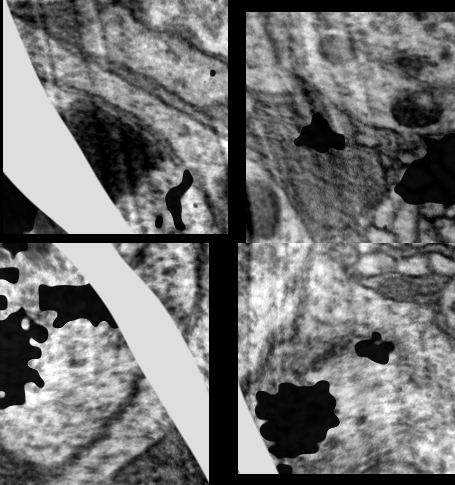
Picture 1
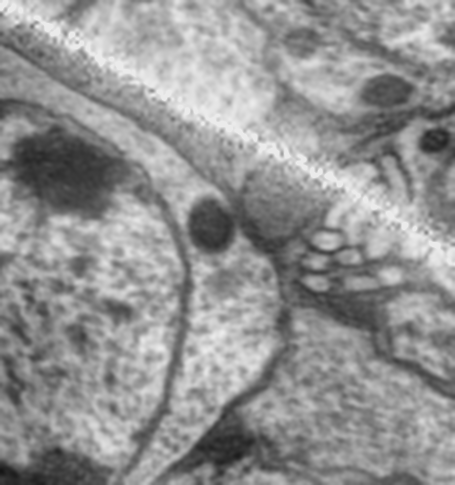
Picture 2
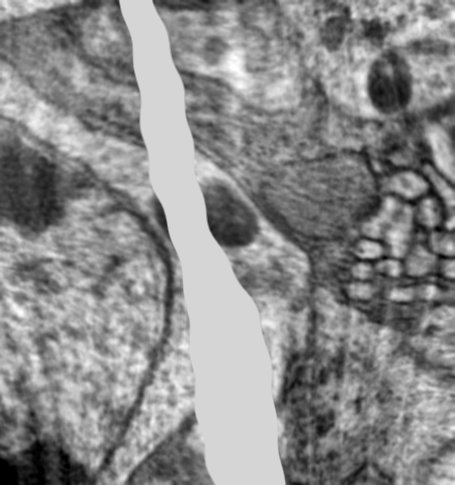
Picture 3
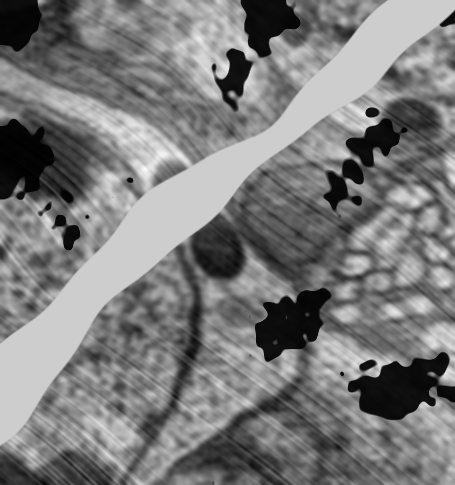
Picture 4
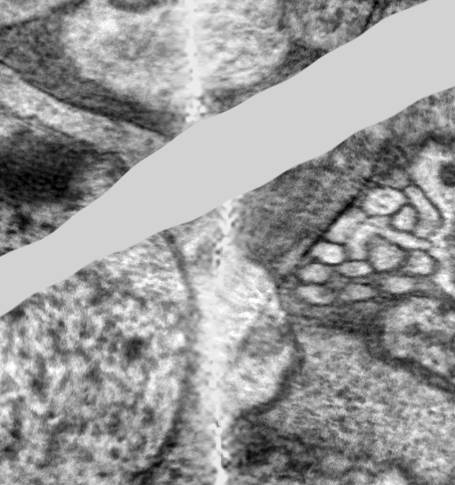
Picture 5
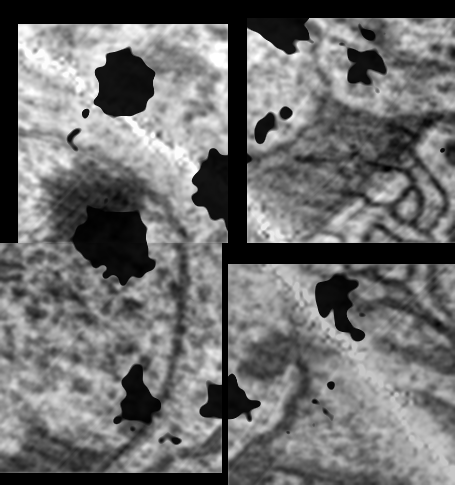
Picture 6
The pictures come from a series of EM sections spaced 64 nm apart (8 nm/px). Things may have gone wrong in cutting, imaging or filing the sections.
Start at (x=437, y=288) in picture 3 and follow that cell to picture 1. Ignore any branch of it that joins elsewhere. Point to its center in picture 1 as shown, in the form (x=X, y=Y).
(x=444, y=266)

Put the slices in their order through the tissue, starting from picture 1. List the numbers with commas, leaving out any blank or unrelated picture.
1, 3, 4, 2, 5, 6

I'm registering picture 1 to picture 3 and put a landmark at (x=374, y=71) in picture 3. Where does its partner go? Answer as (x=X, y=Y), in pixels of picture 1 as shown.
(x=402, y=95)

